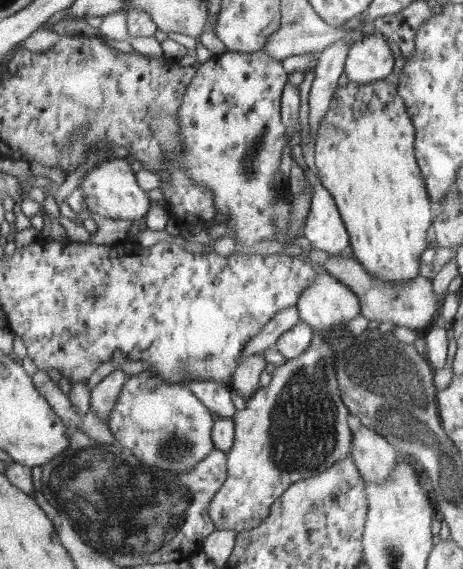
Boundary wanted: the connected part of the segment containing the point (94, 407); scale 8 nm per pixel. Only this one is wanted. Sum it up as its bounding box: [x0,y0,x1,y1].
[90,369,125,422]

